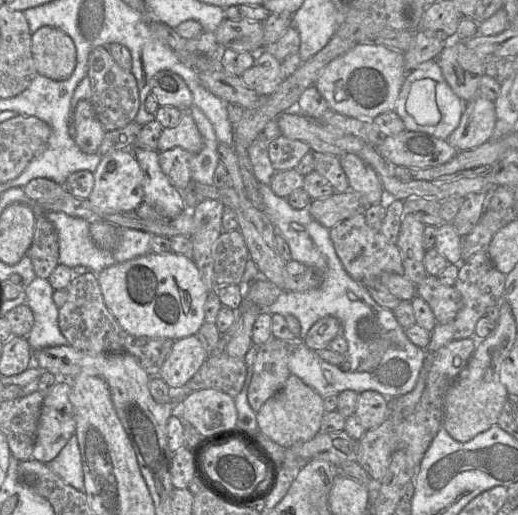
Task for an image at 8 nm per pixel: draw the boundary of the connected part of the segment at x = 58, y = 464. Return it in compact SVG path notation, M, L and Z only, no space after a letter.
M74 433L56 458L48 463L50 469L65 483L83 491L84 474L77 435Z

